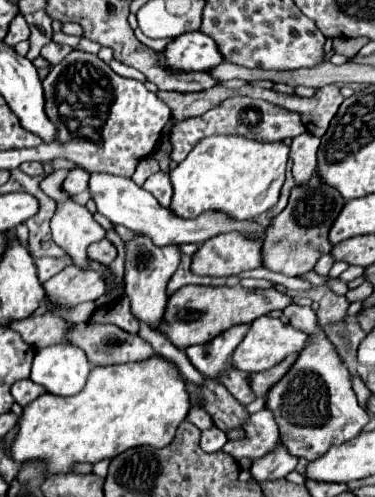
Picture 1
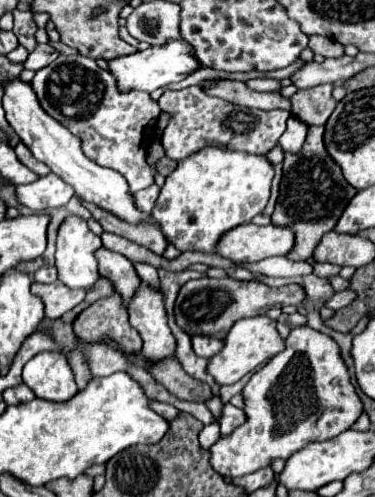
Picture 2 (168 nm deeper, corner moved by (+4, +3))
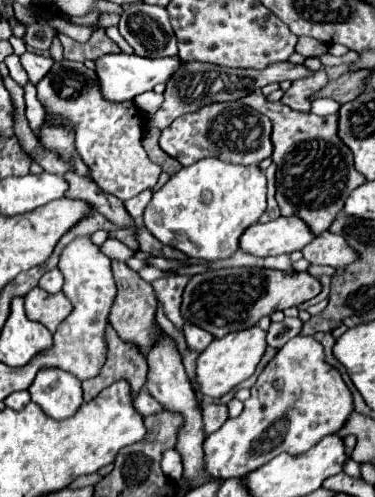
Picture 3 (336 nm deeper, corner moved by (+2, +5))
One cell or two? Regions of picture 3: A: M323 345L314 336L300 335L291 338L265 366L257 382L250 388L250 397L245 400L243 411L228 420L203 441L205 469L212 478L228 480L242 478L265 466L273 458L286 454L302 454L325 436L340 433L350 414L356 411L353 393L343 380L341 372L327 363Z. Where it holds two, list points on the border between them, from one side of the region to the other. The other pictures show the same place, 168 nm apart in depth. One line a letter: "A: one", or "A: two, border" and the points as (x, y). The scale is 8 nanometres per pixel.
A: one

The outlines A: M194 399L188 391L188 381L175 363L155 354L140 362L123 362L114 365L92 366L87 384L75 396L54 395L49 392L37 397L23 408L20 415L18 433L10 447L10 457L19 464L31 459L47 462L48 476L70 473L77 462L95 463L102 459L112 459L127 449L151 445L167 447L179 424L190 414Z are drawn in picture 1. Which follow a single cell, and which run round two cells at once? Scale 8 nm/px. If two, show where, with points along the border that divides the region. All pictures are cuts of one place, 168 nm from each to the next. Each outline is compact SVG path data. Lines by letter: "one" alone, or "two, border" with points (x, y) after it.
A: one

